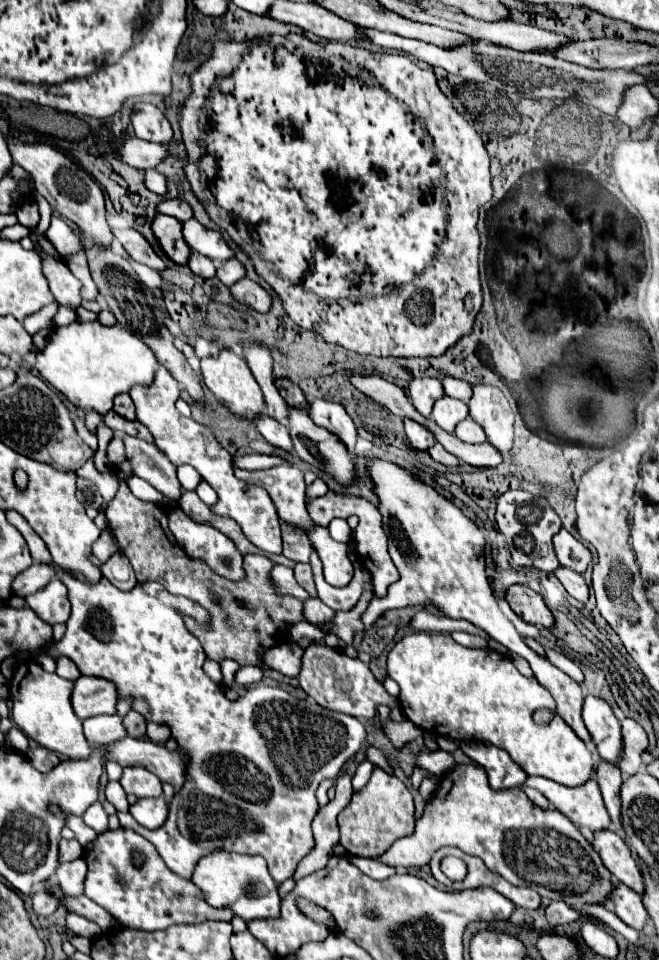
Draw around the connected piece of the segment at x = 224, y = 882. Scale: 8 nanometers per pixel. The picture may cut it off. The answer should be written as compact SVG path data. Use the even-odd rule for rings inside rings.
M224 850L208 854L198 862L192 882L206 894L210 906L230 908L246 922L254 918L280 918L278 884L268 874L268 866L260 856L244 856Z

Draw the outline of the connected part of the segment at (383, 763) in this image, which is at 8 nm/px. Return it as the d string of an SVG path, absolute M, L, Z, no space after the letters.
M370 748L370 750L368 750L368 760L370 760L372 764L380 766L382 770L388 770L388 774L394 774L394 768L388 764L386 756L382 754L382 750L378 750L378 748Z

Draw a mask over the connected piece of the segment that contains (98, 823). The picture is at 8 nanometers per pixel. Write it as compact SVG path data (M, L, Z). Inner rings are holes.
M94 802L86 812L84 812L84 822L94 828L98 834L104 832L108 828L108 814L104 812L104 808L100 806L100 802Z

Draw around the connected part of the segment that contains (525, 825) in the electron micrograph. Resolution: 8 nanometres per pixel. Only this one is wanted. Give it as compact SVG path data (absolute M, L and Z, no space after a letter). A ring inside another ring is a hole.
M460 764L452 772L442 774L438 778L438 790L426 802L424 814L416 820L416 832L394 842L392 848L376 860L394 868L424 866L430 864L436 850L444 846L456 846L466 854L482 858L492 872L506 878L510 884L532 888L546 900L564 900L576 910L588 902L604 902L608 898L608 890L612 890L612 882L616 880L604 868L598 854L592 852L588 840L576 830L576 826L558 810L538 808L522 790L492 790L486 776L488 774L484 772L484 768L476 764Z

